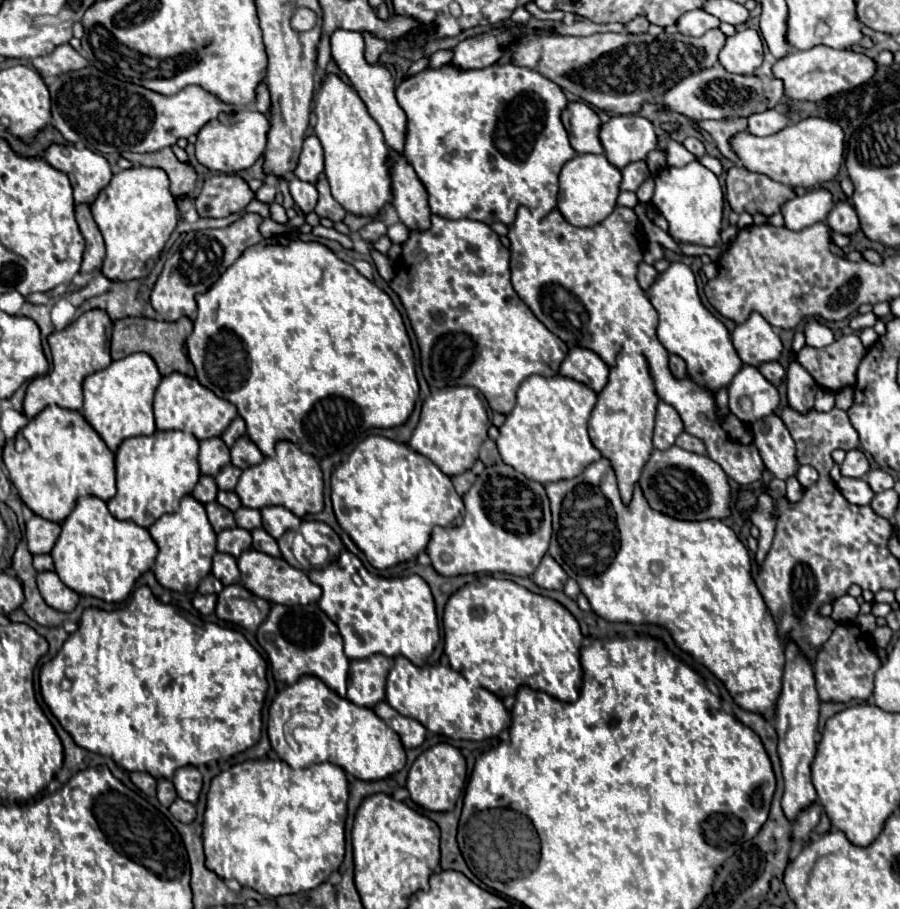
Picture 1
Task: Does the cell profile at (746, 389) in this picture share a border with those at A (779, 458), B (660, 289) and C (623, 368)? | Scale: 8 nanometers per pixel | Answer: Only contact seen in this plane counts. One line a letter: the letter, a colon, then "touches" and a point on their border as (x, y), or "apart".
A: touches (764, 416)
B: touches (734, 375)
C: apart

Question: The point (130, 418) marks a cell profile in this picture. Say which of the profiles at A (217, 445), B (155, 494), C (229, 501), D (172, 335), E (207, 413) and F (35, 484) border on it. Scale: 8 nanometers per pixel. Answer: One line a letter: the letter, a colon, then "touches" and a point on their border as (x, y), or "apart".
A: apart
B: touches (134, 436)
C: apart
D: touches (144, 353)
E: touches (152, 403)
F: touches (96, 432)

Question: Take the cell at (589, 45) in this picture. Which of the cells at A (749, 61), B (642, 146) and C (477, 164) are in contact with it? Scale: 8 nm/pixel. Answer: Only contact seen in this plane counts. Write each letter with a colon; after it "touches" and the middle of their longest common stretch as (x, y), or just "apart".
A: touches (720, 50)
B: touches (623, 114)
C: touches (539, 73)

